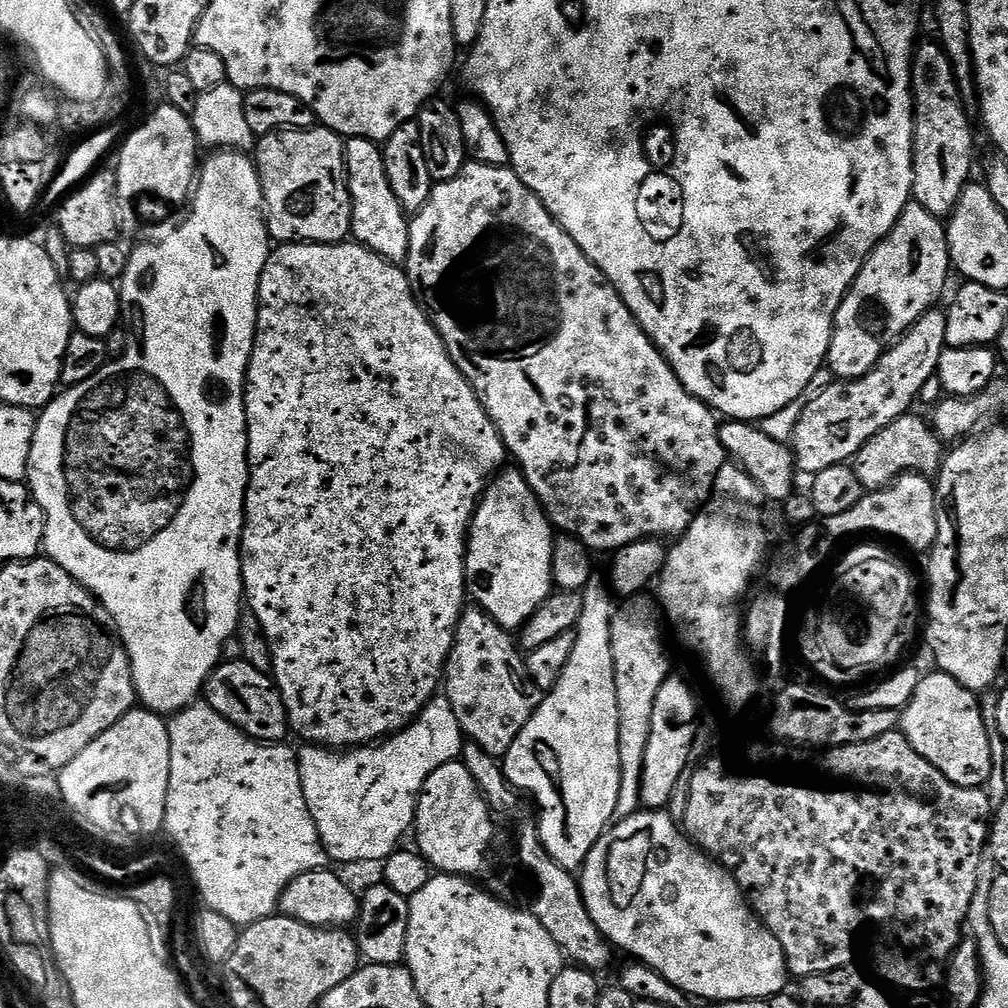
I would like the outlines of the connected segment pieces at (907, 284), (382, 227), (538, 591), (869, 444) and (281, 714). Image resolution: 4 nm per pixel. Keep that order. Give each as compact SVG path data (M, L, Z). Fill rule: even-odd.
M909 202L898 222L884 237L856 275L832 323L827 367L841 381L865 376L888 348L892 347L918 318L933 307L944 292L950 273L948 233L941 217L922 205Z
M349 139L344 146L344 162L348 193L352 199L351 239L363 248L369 248L388 263L403 265L407 261L410 246L408 237L410 220L398 198L394 198L394 190L390 190L381 145L375 140Z
M504 470L499 473L489 483L484 490L484 495L480 497L479 504L476 505L476 512L472 516L472 523L468 526L468 537L466 539L466 547L464 550L464 586L469 597L472 596L475 603L487 616L494 622L498 622L501 628L505 630L518 630L528 621L530 614L534 614L534 610L538 610L538 606L542 606L542 602L546 602L554 591L554 581L552 578L552 554L554 551L554 529L548 522L548 515L544 513L536 495L530 490L530 486L524 480L524 475L519 470Z
M909 414L899 416L897 420L890 422L890 426L878 430L878 434L874 434L874 438L867 440L862 450L858 450L850 467L854 474L858 474L858 482L862 482L868 492L877 492L879 488L892 484L905 472L918 472L921 476L935 477L945 455L945 445L932 429L931 423L925 417L923 420L920 416Z
M242 658L225 659L216 665L204 683L203 699L226 722L230 722L238 730L242 730L251 740L259 740L265 744L279 744L287 741L290 736L286 706L282 702L276 681L269 673L254 670Z

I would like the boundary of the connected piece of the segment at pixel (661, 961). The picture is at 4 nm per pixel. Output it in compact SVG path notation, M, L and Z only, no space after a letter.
M639 810L633 816L628 816L624 821L613 823L605 831L604 835L598 838L596 845L590 850L590 854L584 860L578 872L580 882L580 893L584 899L586 910L598 926L598 930L604 935L613 949L621 948L624 952L629 952L633 961L645 964L653 968L666 982L670 982L680 992L689 997L697 996L700 1000L767 1000L775 998L785 991L784 983L790 980L788 970L788 959L784 957L782 946L778 938L774 938L768 933L768 929L756 919L756 913L748 906L748 901L744 899L744 893L736 885L736 879L731 874L721 870L715 863L710 862L709 857L705 856L691 840L682 835L681 829L671 820L664 810Z

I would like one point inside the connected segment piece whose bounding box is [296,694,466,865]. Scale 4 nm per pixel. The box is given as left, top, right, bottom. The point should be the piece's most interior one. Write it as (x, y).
(363, 800)

